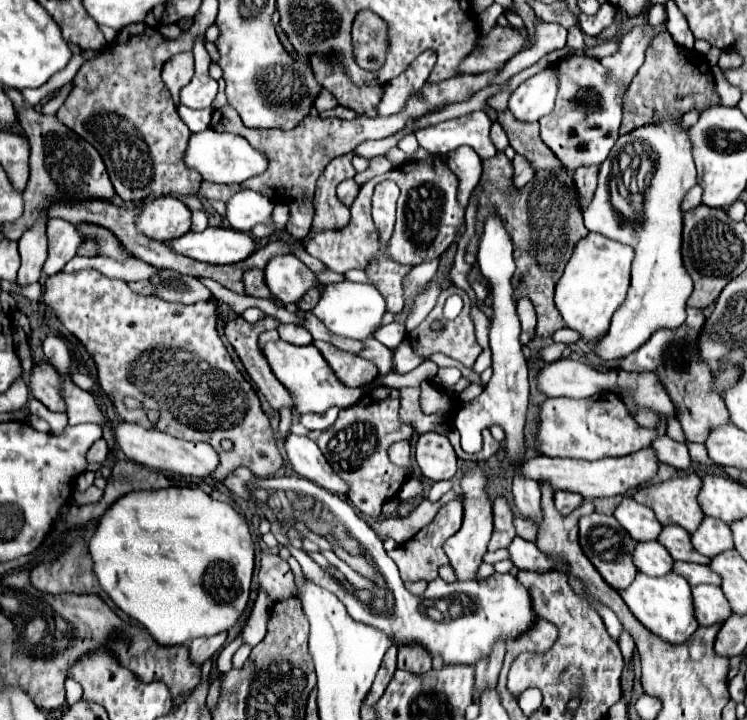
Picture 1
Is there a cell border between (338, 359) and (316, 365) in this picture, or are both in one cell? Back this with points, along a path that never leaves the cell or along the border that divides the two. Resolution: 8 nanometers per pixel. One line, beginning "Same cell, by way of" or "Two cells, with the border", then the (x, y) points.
Two cells, with the border (312, 343), (320, 350), (326, 362), (336, 373), (337, 379), (341, 380), (341, 383), (349, 387), (364, 388)

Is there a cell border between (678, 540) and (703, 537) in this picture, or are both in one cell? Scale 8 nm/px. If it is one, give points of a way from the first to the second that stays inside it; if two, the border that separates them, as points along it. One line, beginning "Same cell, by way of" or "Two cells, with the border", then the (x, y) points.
Two cells, with the border (691, 535), (693, 547), (698, 552), (700, 552), (700, 554), (703, 554), (704, 556), (707, 556), (711, 559)

